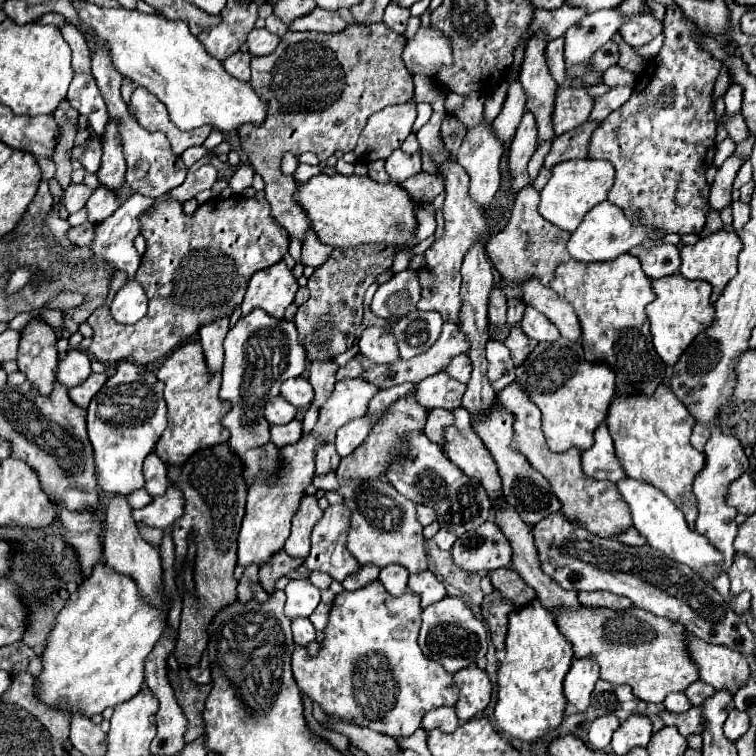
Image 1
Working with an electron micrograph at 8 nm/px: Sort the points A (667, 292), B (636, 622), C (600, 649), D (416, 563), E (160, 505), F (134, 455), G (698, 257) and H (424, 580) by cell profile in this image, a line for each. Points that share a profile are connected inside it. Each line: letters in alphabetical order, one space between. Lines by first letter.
A
B C
D
E
F
G
H

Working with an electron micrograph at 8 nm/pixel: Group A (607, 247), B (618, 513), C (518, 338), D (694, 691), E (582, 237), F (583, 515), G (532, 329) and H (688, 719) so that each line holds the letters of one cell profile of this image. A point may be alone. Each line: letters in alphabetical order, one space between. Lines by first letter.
A E
B F
C
D
G
H

